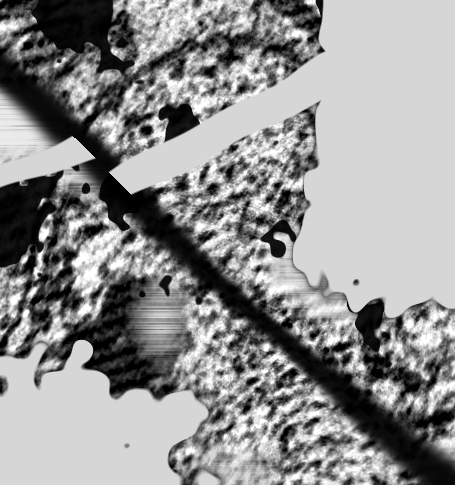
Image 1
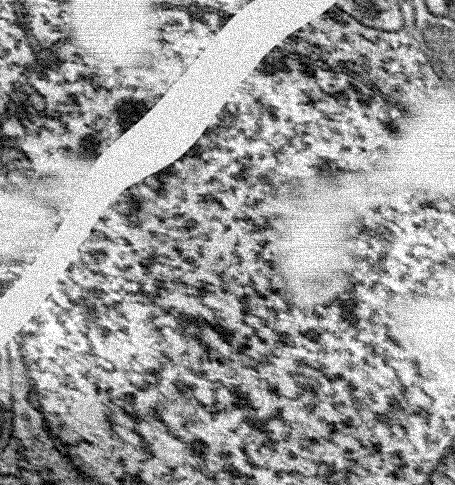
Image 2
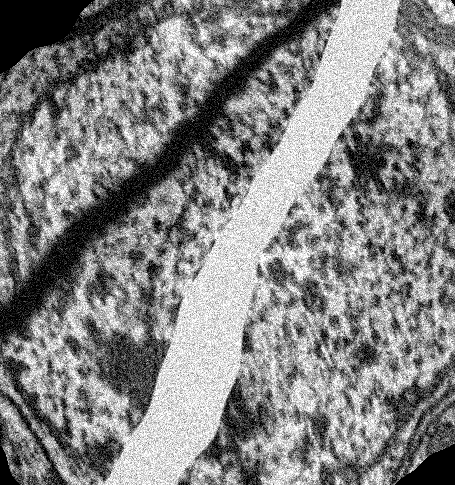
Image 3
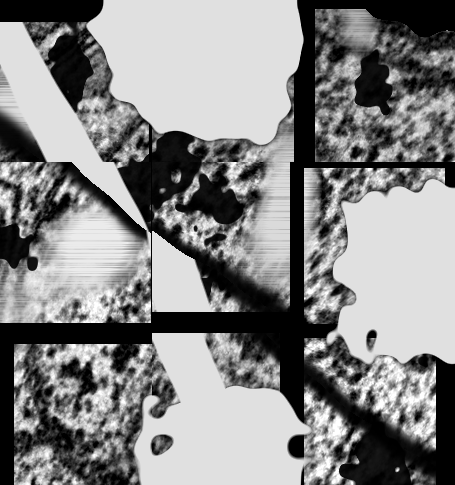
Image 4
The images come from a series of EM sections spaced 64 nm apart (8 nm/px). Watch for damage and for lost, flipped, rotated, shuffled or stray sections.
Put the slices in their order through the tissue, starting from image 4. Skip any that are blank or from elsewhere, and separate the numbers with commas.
4, 2, 3, 1

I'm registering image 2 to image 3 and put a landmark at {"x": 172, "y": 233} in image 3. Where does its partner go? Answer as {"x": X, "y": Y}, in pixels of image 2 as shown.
{"x": 254, "y": 246}

